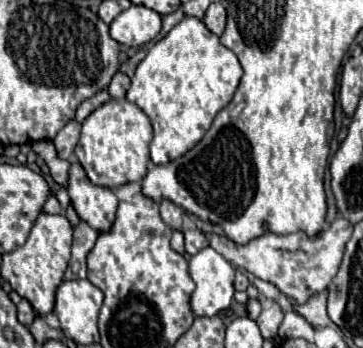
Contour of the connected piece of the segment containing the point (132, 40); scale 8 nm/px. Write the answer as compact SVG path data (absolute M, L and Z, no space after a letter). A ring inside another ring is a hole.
M131 5L109 25L111 37L125 47L141 47L161 29L161 15L143 5Z

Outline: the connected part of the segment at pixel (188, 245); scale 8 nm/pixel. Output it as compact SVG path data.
M201 229L183 231L183 235L185 235L185 251L189 255L195 255L197 251L201 251L201 249L205 249L209 245L209 241L207 241L207 237L205 237L205 233Z

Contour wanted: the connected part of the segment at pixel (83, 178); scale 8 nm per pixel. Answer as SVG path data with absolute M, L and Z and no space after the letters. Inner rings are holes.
M77 161L71 163L67 191L81 221L89 223L99 233L113 227L113 219L119 207L115 193L107 187L97 187L91 183Z

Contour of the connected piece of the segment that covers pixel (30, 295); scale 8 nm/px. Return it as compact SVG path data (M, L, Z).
M41 213L31 229L27 243L3 255L1 263L3 279L7 279L9 285L33 305L37 315L53 313L55 291L69 263L69 249L71 249L71 223L67 221L67 217Z

